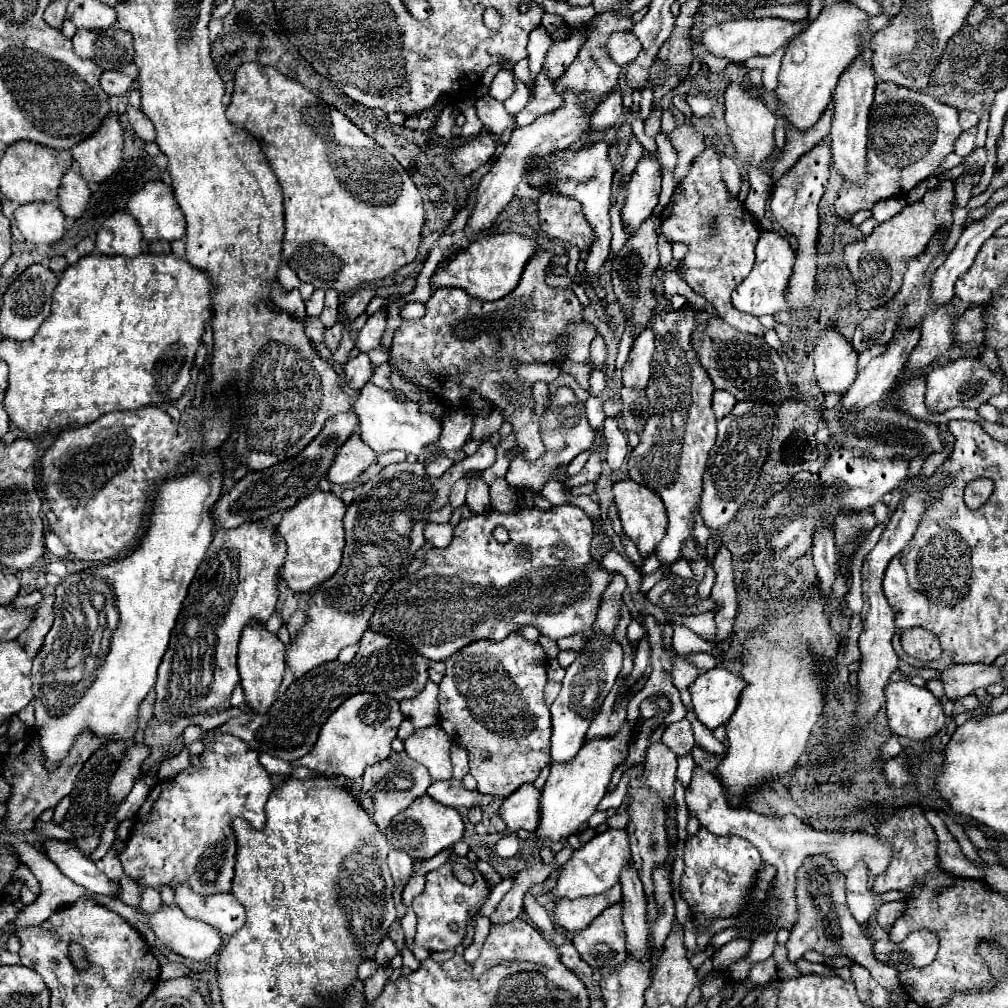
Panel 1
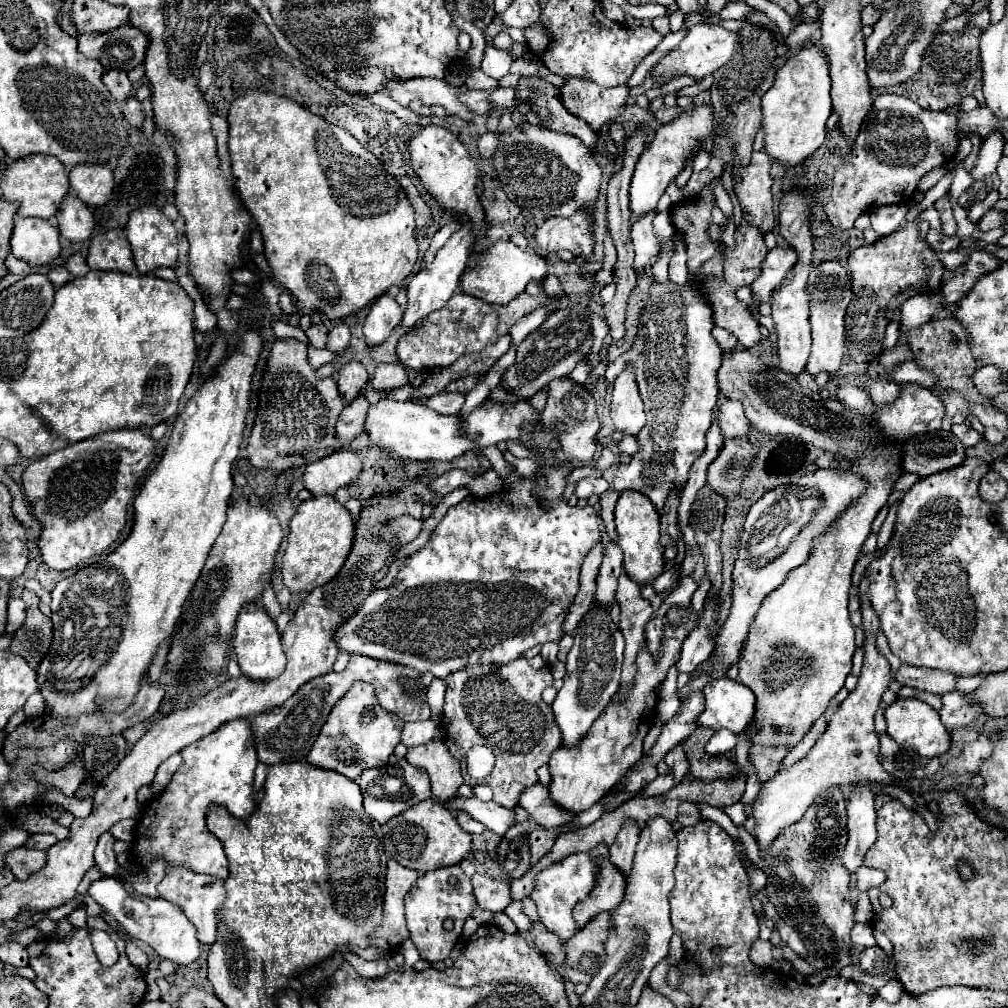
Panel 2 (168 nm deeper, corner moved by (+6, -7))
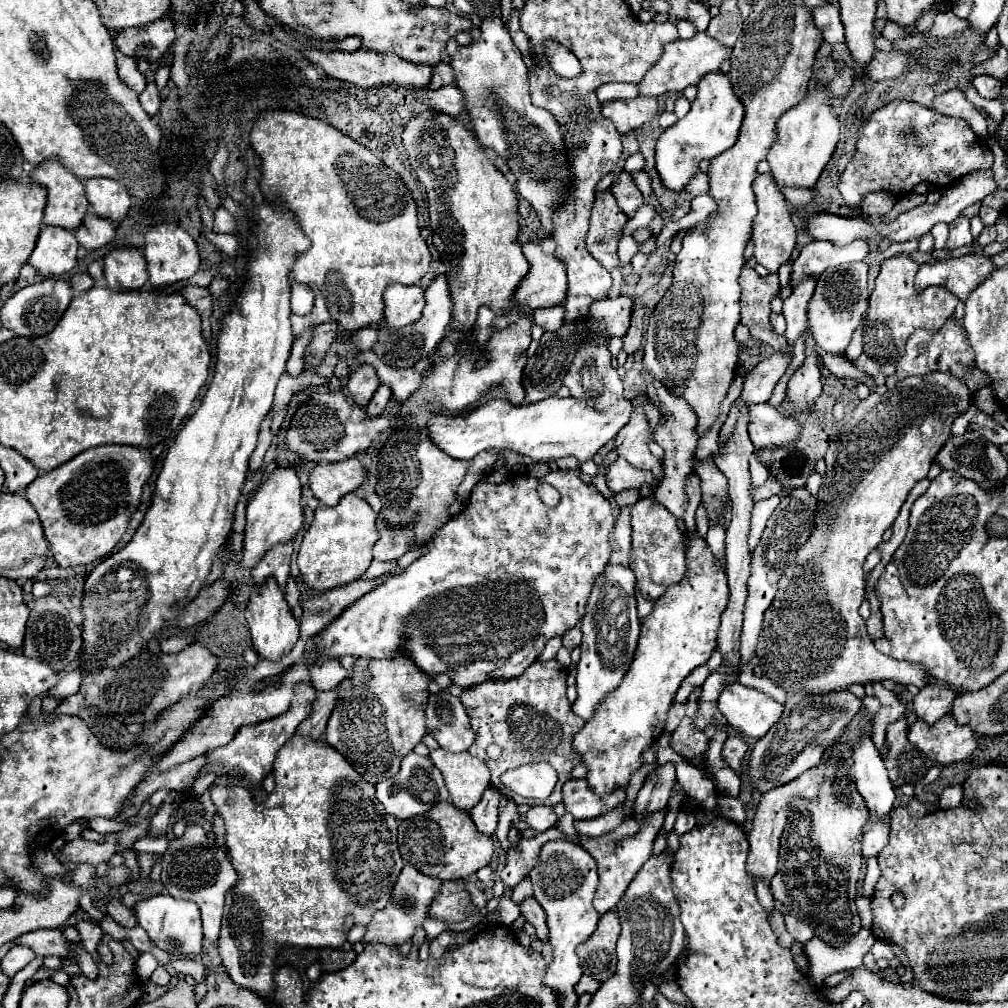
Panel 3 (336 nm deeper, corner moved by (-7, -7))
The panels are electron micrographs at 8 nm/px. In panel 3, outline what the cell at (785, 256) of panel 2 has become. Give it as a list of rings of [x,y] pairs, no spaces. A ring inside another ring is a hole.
[[[811,241],[807,247],[801,249],[801,255],[793,263],[793,285],[799,283],[799,279],[809,275],[821,275],[829,267],[839,267],[845,263],[863,261],[869,255],[867,241],[853,241],[851,245],[837,247],[829,241]]]

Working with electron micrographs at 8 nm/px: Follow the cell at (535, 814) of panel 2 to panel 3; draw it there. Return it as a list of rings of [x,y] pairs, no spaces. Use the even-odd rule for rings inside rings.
[[[571,779],[563,785],[563,803],[575,819],[591,819],[603,813],[611,813],[611,809],[615,809],[619,801],[625,801],[625,797],[625,789],[623,793],[607,793],[607,797],[595,797],[587,785],[587,779]]]

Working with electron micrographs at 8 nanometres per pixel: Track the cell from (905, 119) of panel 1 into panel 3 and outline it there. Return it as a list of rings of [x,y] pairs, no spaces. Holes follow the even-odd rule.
[[[891,101],[889,105],[877,109],[871,113],[871,117],[865,121],[863,129],[859,131],[859,139],[855,145],[855,155],[847,163],[841,181],[839,181],[839,191],[845,199],[847,205],[853,209],[859,207],[861,197],[869,191],[889,191],[891,195],[899,197],[909,193],[915,185],[919,183],[931,183],[937,187],[947,187],[955,179],[963,177],[965,173],[979,171],[979,169],[989,169],[993,165],[993,153],[991,149],[985,149],[985,145],[971,133],[971,125],[963,119],[939,115],[933,109],[927,109],[919,103],[911,101]]]

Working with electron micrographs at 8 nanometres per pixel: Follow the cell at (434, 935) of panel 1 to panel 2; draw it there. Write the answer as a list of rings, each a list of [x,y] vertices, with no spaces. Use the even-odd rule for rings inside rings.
[[[452,865],[450,869],[434,869],[430,873],[420,875],[414,883],[414,889],[406,895],[406,921],[410,939],[420,951],[420,957],[426,961],[444,961],[450,957],[452,947],[456,945],[458,937],[462,935],[462,925],[468,917],[472,917],[472,909],[476,907],[476,897],[472,891],[470,877],[458,867]],[[450,877],[458,879],[458,885],[450,885]]]

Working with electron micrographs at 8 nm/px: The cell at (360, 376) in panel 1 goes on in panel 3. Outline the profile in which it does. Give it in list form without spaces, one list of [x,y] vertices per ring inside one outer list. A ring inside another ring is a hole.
[[[371,365],[357,367],[347,379],[347,393],[361,407],[365,407],[371,401],[377,387],[379,387],[379,377]]]

